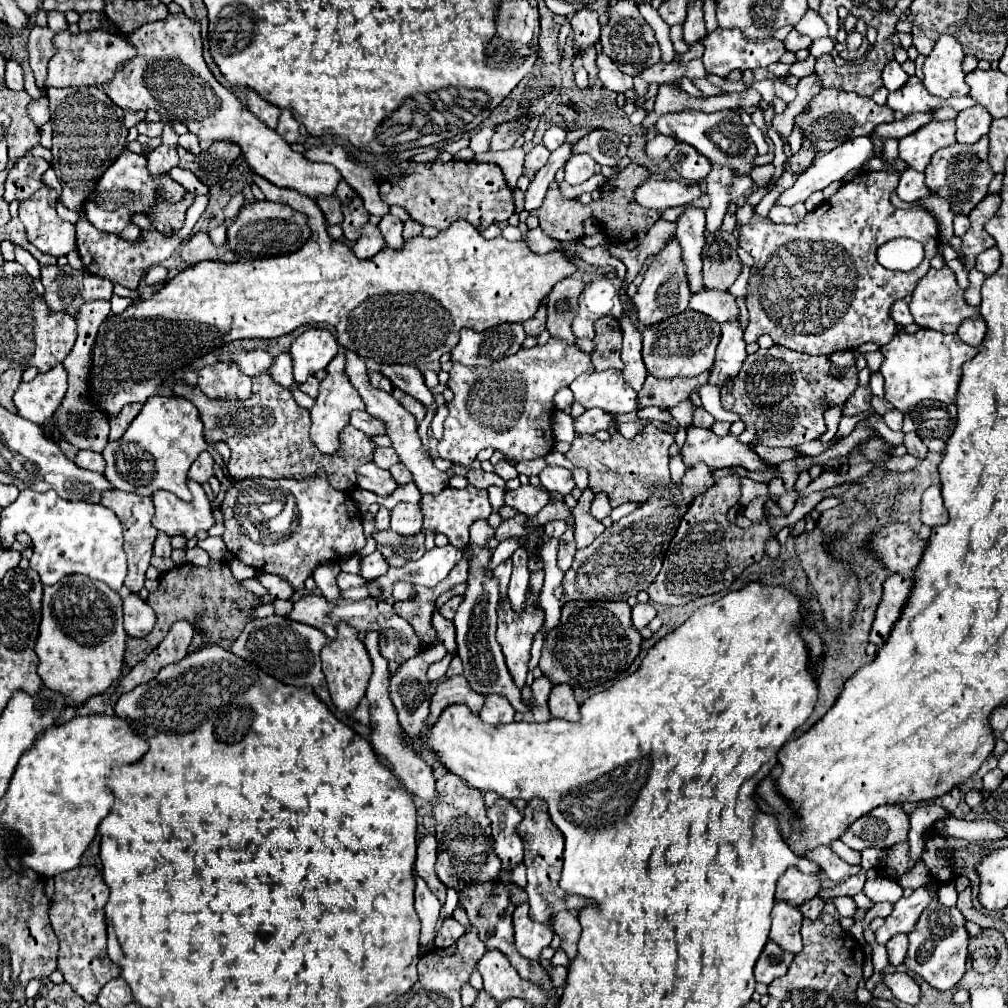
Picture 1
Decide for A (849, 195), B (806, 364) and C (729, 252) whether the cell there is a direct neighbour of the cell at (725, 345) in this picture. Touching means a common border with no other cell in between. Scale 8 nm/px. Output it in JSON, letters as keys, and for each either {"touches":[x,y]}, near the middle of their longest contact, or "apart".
{"A":{"touches":[743,338]},"B":{"touches":[738,373]},"C":"apart"}

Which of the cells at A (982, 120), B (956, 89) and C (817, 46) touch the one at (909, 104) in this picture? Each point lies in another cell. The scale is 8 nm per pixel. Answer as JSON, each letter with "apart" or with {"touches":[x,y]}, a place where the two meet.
{"A":{"touches":[967,108]},"B":{"touches":[940,98]},"C":"apart"}

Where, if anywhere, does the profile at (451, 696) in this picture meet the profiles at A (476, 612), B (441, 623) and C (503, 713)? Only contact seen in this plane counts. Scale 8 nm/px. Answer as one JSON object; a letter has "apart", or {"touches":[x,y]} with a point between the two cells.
{"A":{"touches":[471,686]},"B":"apart","C":{"touches":[481,704]}}

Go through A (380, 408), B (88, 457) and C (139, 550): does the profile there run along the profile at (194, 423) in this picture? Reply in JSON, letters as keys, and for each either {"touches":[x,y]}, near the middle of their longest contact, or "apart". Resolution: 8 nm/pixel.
{"A":"apart","B":{"touches":[104,462]},"C":{"touches":[131,492]}}

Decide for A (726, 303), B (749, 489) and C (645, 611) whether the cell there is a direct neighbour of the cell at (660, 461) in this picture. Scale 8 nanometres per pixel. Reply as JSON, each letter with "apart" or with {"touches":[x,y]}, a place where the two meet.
{"A":"apart","B":"apart","C":"apart"}

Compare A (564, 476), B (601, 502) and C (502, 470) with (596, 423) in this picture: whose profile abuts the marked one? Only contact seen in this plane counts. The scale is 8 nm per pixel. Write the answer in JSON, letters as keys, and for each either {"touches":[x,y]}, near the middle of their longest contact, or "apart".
{"A":"apart","B":"apart","C":"apart"}

